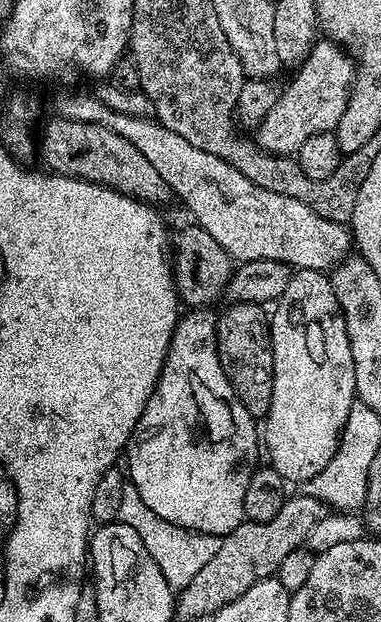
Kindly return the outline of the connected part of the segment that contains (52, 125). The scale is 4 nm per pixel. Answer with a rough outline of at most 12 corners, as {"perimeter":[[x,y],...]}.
{"perimeter":[[51,117],[45,169],[147,204],[168,184],[124,136]]}

